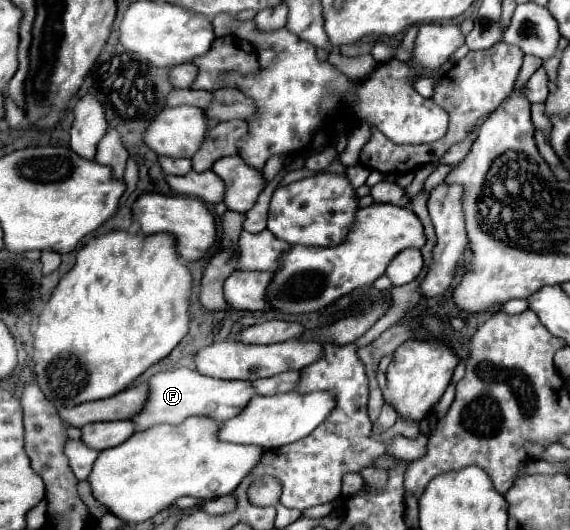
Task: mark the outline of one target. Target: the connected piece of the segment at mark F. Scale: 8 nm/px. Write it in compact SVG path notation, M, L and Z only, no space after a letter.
M181 367L175 371L165 371L157 373L149 379L149 401L147 407L133 417L137 423L137 431L145 431L153 425L159 423L169 423L169 425L179 425L191 415L209 415L217 421L227 421L255 397L255 387L251 381L219 381L213 377L205 377L193 369Z

